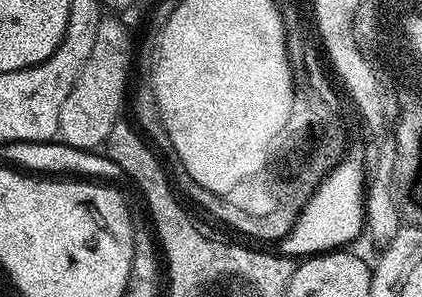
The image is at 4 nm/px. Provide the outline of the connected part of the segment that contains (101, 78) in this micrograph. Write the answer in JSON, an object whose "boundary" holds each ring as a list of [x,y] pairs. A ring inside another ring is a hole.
{"boundary":[[[103,16],[97,24],[97,36],[83,70],[65,97],[59,113],[58,137],[77,149],[94,151],[107,141],[113,124],[120,121],[123,97],[127,94],[127,73],[131,70],[131,38],[122,17]]]}

